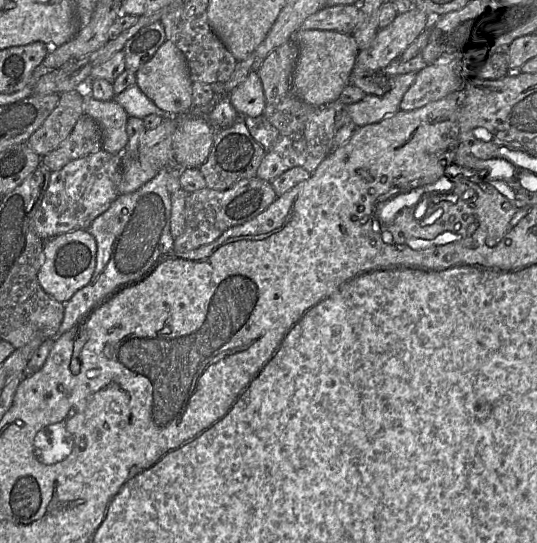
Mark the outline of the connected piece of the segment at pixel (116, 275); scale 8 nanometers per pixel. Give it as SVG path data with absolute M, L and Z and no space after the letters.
M161 168L135 192L119 195L105 212L92 221L87 230L97 245L95 271L90 282L65 303L58 334L72 329L100 303L114 296L122 286L148 272L163 254L174 250L175 239L170 231L171 194L167 189L169 169Z

